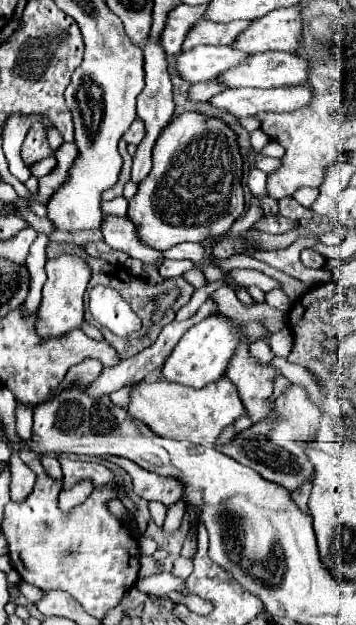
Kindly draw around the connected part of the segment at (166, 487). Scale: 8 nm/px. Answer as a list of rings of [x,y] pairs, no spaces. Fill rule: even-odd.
[[[103,456],[103,460],[109,460],[117,466],[121,466],[131,478],[133,478],[133,488],[135,494],[145,498],[145,500],[155,500],[171,508],[175,502],[181,498],[181,484],[175,478],[161,478],[159,474],[141,470],[137,464],[125,460],[125,458],[111,458]]]

